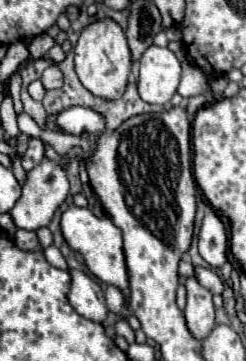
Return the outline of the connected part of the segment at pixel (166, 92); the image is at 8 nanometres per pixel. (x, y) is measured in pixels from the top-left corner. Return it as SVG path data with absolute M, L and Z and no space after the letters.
M151 45L139 59L139 95L145 103L167 105L179 87L181 63L167 49Z

